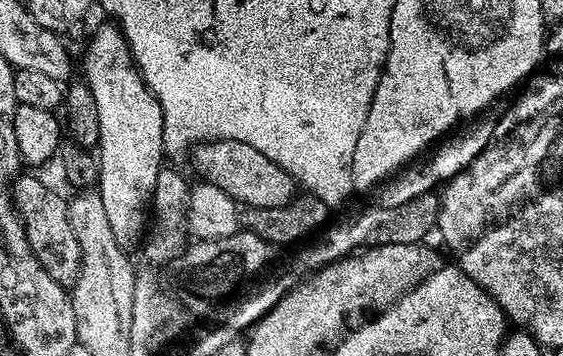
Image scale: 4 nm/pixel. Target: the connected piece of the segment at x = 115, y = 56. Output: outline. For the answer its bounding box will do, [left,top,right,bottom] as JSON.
[82,22,164,250]

